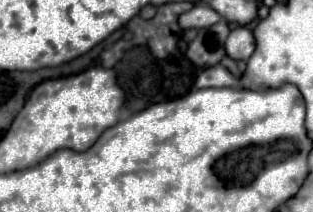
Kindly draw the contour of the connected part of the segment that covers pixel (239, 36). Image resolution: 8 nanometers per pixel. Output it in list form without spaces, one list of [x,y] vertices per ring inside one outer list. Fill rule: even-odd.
[[[237,25],[231,29],[229,39],[225,41],[225,51],[231,59],[249,59],[255,51],[255,37],[247,25]]]

